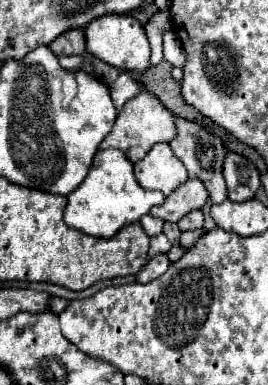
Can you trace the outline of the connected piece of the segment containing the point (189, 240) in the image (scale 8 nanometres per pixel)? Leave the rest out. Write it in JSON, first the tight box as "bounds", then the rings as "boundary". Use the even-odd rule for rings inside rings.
{"bounds":[180,228,208,248],"boundary":[[[200,228],[200,230],[194,230],[194,232],[184,232],[182,234],[182,238],[180,238],[180,244],[182,246],[186,246],[186,248],[190,248],[190,246],[194,246],[204,234],[206,234],[208,230],[204,230],[204,228]]]}

